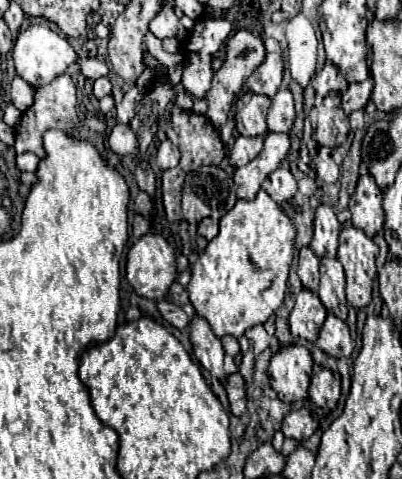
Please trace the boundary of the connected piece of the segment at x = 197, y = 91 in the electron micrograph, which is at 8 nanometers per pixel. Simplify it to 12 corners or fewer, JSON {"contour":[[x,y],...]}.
{"contour":[[197,19],[183,45],[181,85],[203,99],[227,19]]}

